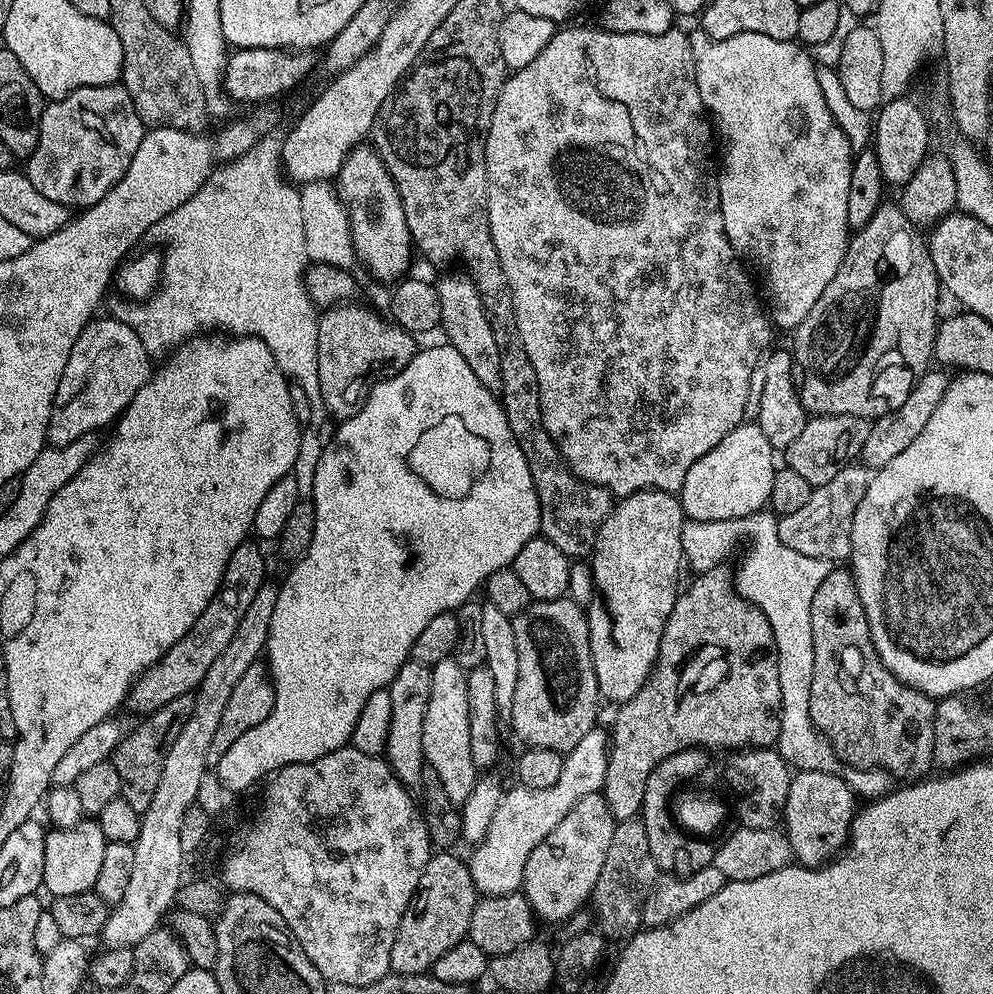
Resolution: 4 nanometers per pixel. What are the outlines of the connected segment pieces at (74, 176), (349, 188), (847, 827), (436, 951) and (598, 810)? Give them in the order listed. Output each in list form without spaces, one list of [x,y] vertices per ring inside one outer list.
[[[119,83],[106,86],[86,86],[74,90],[69,96],[45,103],[40,119],[38,146],[27,157],[26,175],[43,197],[64,204],[69,210],[83,210],[96,204],[126,174],[138,142],[146,131],[143,118],[138,114],[130,94]]]
[[[357,146],[346,158],[340,175],[335,177],[334,187],[352,223],[352,245],[357,261],[364,263],[365,270],[376,280],[399,281],[412,264],[414,245],[406,226],[402,198],[375,147]]]
[[[796,772],[786,794],[786,806],[782,817],[782,831],[788,837],[792,854],[797,865],[805,868],[819,868],[840,855],[848,843],[852,831],[852,820],[858,811],[857,793],[836,772]]]
[[[440,850],[429,858],[422,870],[422,878],[416,887],[416,894],[404,911],[402,922],[398,926],[398,934],[394,938],[394,950],[390,950],[390,966],[398,974],[422,974],[431,972],[434,962],[450,950],[450,946],[458,946],[458,942],[466,939],[470,926],[470,914],[474,914],[474,906],[478,893],[467,863],[456,857],[452,850]]]
[[[603,793],[588,794],[576,802],[569,814],[531,851],[523,871],[522,892],[541,921],[567,921],[589,901],[615,825]]]

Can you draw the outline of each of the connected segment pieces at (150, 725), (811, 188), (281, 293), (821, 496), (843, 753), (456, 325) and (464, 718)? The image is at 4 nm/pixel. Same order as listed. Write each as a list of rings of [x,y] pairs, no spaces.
[[[191,695],[174,698],[174,702],[166,702],[166,706],[162,706],[157,712],[144,716],[140,725],[133,732],[131,729],[112,753],[110,762],[118,770],[123,799],[127,800],[135,812],[142,814],[150,806],[154,790],[158,790],[164,753],[168,751],[174,738],[178,738],[182,726],[190,718],[192,701]]]
[[[703,30],[693,31],[690,36],[692,42],[692,53],[694,54],[694,70],[696,71],[696,81],[698,82],[698,94],[702,94],[702,102],[704,103],[705,113],[710,117],[711,123],[714,125],[715,135],[724,143],[724,160],[722,156],[722,163],[718,168],[718,175],[720,178],[720,213],[722,214],[722,226],[726,230],[726,238],[730,242],[730,246],[736,252],[737,257],[745,258],[749,256],[754,263],[760,267],[760,272],[764,275],[764,284],[768,287],[768,300],[766,296],[766,304],[770,309],[770,319],[777,329],[788,328],[794,330],[802,322],[802,318],[806,318],[806,314],[810,314],[810,310],[814,310],[814,302],[818,302],[818,298],[822,298],[822,290],[826,290],[826,286],[830,286],[834,274],[838,274],[838,266],[842,266],[844,255],[848,249],[848,242],[850,239],[850,229],[848,227],[848,215],[846,214],[846,201],[850,195],[850,172],[852,170],[852,161],[854,159],[854,151],[851,142],[848,140],[846,134],[838,126],[834,115],[827,109],[826,100],[823,97],[822,89],[819,86],[816,71],[818,69],[817,62],[808,57],[809,49],[801,46],[799,43],[790,40],[779,40],[778,38],[766,38],[766,34],[734,34],[734,38],[722,38],[715,40],[706,35]]]
[[[265,138],[244,156],[240,156],[236,160],[229,160],[227,164],[221,164],[216,171],[210,174],[210,178],[201,186],[198,194],[194,194],[194,198],[182,202],[182,206],[178,206],[178,210],[166,214],[166,218],[162,218],[152,227],[151,239],[161,240],[165,244],[165,248],[162,248],[160,286],[146,300],[132,303],[122,302],[126,304],[118,305],[114,316],[115,319],[122,321],[126,326],[130,326],[140,335],[142,346],[146,346],[148,355],[153,358],[167,357],[169,353],[179,348],[181,344],[201,335],[205,330],[219,330],[221,333],[231,334],[232,336],[256,336],[262,342],[266,342],[266,346],[270,346],[270,354],[274,354],[274,362],[278,362],[278,366],[282,369],[284,375],[288,377],[289,381],[295,387],[301,387],[303,390],[306,390],[306,395],[310,400],[311,413],[316,412],[316,416],[320,416],[320,407],[324,405],[322,390],[318,386],[318,322],[320,321],[320,316],[304,285],[304,273],[308,271],[310,261],[306,254],[305,228],[302,227],[300,188],[293,186],[282,175],[280,149],[281,145],[277,141],[275,144],[272,138]]]
[[[853,462],[838,470],[838,475],[830,478],[830,482],[815,485],[810,502],[806,502],[802,510],[779,517],[778,534],[782,542],[790,546],[790,550],[798,550],[798,554],[806,554],[810,558],[829,562],[847,561],[852,554],[850,534],[854,526],[854,510],[858,510],[858,502],[862,502],[862,494],[866,494],[869,479],[869,469]]]
[[[844,566],[829,567],[826,578],[822,578],[822,583],[818,586],[818,591],[814,594],[814,602],[810,602],[810,630],[814,638],[814,674],[810,682],[810,694],[808,695],[808,713],[814,722],[814,726],[831,742],[832,748],[836,751],[837,761],[843,762],[848,768],[884,768],[892,776],[904,782],[915,782],[927,777],[933,771],[932,755],[934,754],[934,714],[936,704],[933,697],[919,692],[903,684],[893,672],[878,658],[878,654],[872,645],[870,638],[870,622],[866,622],[866,610],[862,606],[862,598],[858,598],[856,583],[851,571]]]
[[[466,274],[460,276],[444,276],[441,280],[435,281],[438,290],[438,302],[442,302],[442,318],[440,319],[440,328],[445,332],[447,343],[452,345],[454,350],[458,350],[458,354],[462,354],[462,358],[466,358],[466,363],[470,365],[470,370],[474,370],[474,374],[478,377],[478,382],[482,382],[482,386],[486,386],[486,390],[499,393],[502,386],[502,354],[498,350],[498,342],[494,342],[494,330],[490,330],[490,318],[486,314],[486,310],[482,306],[482,298],[476,284]]]
[[[449,658],[431,665],[432,685],[430,686],[430,702],[426,706],[426,722],[422,722],[422,750],[427,763],[438,770],[438,778],[442,778],[442,786],[446,786],[446,794],[450,802],[462,806],[466,798],[470,798],[470,790],[474,790],[478,779],[478,769],[470,754],[470,702],[468,701],[468,672],[458,666],[455,658]]]

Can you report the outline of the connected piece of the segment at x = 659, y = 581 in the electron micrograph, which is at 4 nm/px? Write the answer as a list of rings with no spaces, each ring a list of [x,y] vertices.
[[[643,488],[641,492],[619,497],[596,535],[596,546],[590,557],[595,599],[586,608],[588,637],[600,695],[605,701],[613,700],[613,705],[619,706],[634,698],[634,694],[638,694],[638,690],[642,690],[648,681],[656,664],[662,630],[670,618],[670,610],[674,610],[674,602],[681,587],[680,564],[682,568],[682,530],[685,519],[679,495]]]

